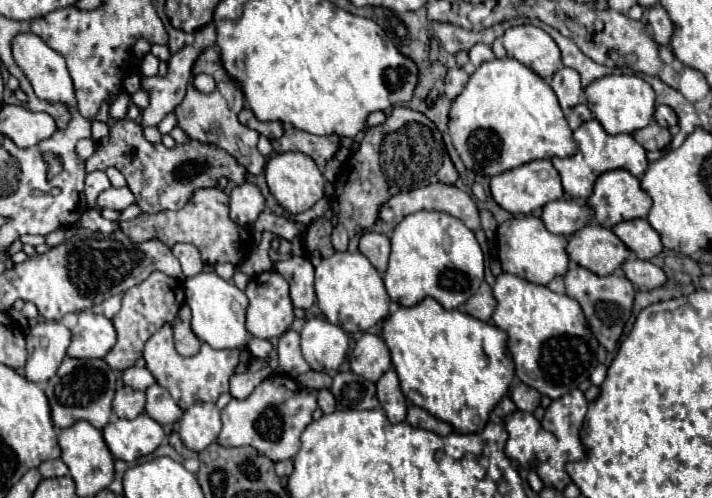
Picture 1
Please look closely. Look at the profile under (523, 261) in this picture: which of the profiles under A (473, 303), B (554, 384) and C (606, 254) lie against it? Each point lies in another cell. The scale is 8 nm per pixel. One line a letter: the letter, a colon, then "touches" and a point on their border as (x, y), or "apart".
A: apart
B: touches (525, 278)
C: touches (566, 250)

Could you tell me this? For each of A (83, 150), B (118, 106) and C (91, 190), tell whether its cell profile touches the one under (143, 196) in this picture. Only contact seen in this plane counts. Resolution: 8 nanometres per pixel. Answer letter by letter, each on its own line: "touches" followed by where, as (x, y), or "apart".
A: touches (93, 151)
B: touches (118, 119)
C: touches (96, 170)

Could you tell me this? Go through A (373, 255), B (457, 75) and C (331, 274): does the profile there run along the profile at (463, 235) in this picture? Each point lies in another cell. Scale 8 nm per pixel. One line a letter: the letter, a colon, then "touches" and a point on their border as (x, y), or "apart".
A: touches (388, 256)
B: apart
C: touches (386, 289)

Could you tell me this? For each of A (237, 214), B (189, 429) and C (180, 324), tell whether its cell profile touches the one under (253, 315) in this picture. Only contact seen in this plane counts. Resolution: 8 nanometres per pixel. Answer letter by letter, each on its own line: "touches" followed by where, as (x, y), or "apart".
A: apart
B: apart
C: apart

